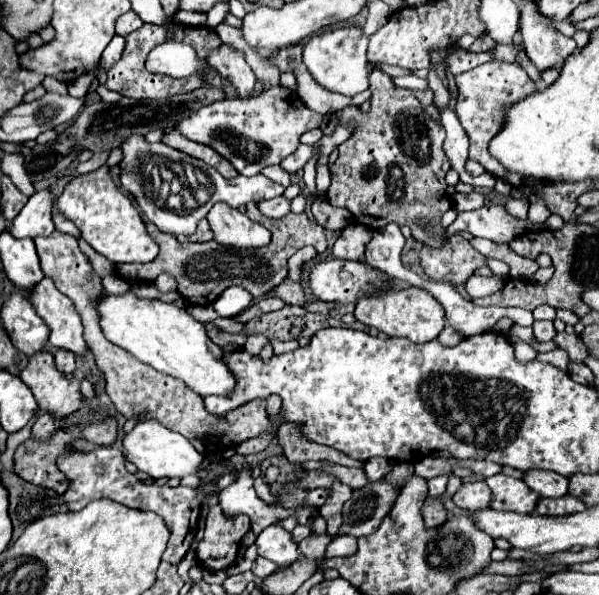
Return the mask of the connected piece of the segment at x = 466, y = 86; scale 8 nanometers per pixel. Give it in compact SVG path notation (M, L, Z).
M489 61L489 63L483 63L471 71L465 71L461 75L455 77L455 83L457 83L457 89L459 89L459 95L457 95L457 103L455 103L455 113L459 117L459 123L461 127L467 131L469 139L471 139L471 147L469 147L469 159L473 161L479 161L493 177L499 177L499 179L505 179L507 183L511 183L513 187L527 187L527 193L529 193L529 201L531 201L531 211L529 213L529 221L531 223L543 223L549 219L549 209L541 197L541 191L539 187L543 185L543 181L539 179L533 179L529 177L523 177L519 173L509 173L505 171L505 167L495 159L491 157L489 153L489 141L503 129L505 125L505 109L511 107L513 103L529 97L535 93L535 83L529 79L529 75L523 71L523 67L515 61L515 63L505 63L505 61Z

